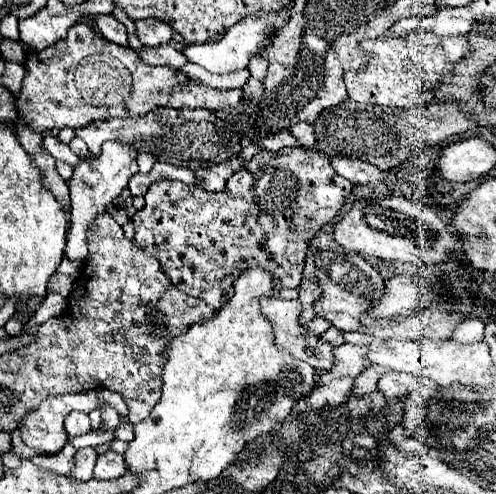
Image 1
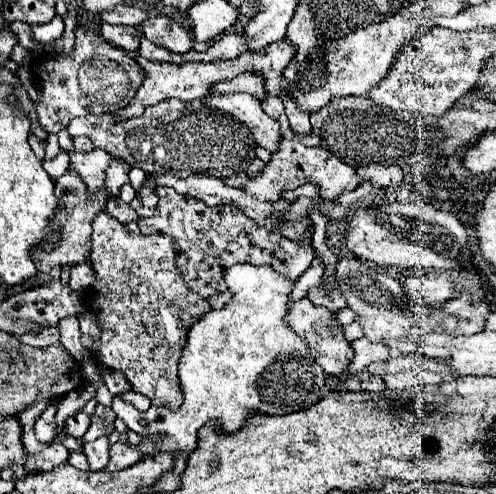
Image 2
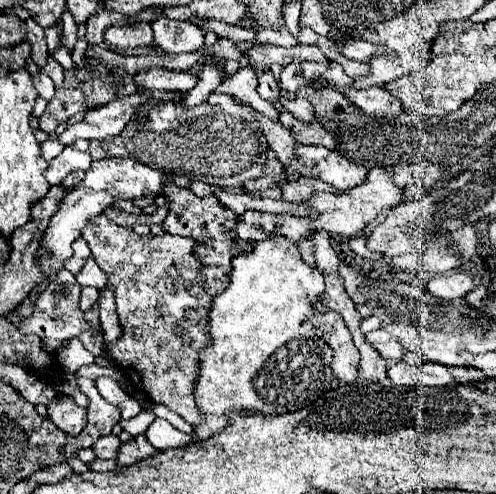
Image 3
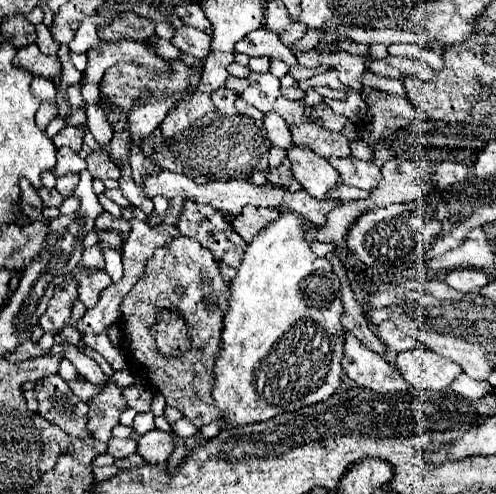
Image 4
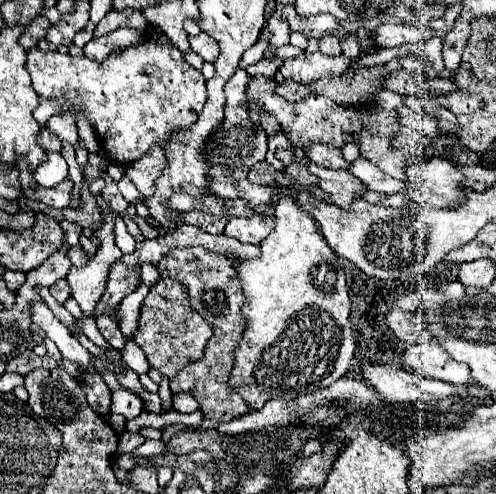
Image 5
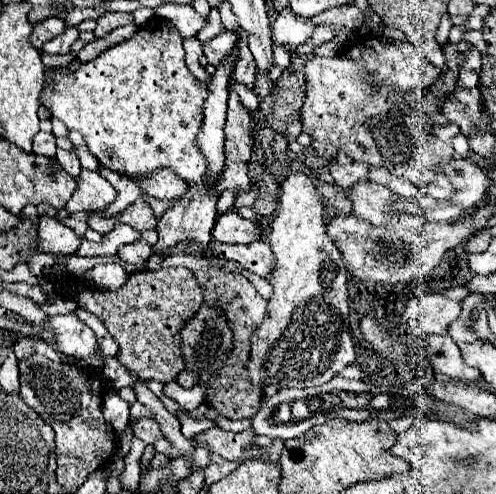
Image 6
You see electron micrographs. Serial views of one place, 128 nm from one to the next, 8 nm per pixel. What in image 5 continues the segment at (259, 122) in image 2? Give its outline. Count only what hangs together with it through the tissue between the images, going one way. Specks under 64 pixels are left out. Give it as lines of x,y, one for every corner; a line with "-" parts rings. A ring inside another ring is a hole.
308,162
306,168
318,178
318,186
330,196
330,202
340,208
350,208
350,202
366,190
366,186
346,170
322,168
314,162

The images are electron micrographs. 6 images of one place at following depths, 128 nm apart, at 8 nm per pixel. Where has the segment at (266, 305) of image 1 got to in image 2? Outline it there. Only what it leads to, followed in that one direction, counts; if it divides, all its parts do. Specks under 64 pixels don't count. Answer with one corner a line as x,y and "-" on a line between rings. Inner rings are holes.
302,298
302,300
298,300
298,302
288,304
286,324
288,324
300,338
306,340
306,344
310,346
310,354
312,354
314,360
324,368
326,374
330,374
330,376
340,376
340,374
348,368
348,362
352,360
354,352
352,352
352,348
348,348
350,344
344,340
342,326
334,320
334,314
332,314
332,312
328,312
326,308
316,308
308,298

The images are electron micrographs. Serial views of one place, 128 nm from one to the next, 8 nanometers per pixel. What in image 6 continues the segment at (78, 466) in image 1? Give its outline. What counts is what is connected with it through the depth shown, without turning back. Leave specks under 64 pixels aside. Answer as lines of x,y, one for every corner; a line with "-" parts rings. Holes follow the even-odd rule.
140,418
134,424
134,434
144,442
144,444
154,444
158,438
162,438
160,426
154,418

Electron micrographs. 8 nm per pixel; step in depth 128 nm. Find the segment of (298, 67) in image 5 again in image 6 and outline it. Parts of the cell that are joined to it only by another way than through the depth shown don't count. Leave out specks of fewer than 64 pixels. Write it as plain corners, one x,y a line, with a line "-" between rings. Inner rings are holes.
368,36
368,40
362,40
362,48
352,46
334,58
320,58
320,56
308,54
304,58
306,98
298,112
302,122
302,132
312,136
312,150
319,157
335,159
339,150
344,149
350,156
354,156
354,160
367,162
372,166
384,166
394,176
410,180
414,186
422,186
422,188
430,186
430,192
434,198
446,200
452,194
452,186
440,172
436,172
436,168
442,160
454,158
454,148
438,140
432,134
432,124
422,116
418,116
414,110
414,104
418,102
418,98
426,94
424,88
432,86
438,80
438,76
440,76
440,70
428,58
424,58
412,42
392,44
392,42
386,42
386,38
382,40
380,36
-
368,92
380,92
382,96
368,98
366,96

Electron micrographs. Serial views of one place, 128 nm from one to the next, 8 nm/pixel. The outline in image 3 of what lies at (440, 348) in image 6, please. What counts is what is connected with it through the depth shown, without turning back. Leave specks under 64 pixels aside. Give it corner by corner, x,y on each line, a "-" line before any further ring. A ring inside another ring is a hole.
402,362
390,364
388,378
394,386
446,386
454,378
442,364
424,364
408,366

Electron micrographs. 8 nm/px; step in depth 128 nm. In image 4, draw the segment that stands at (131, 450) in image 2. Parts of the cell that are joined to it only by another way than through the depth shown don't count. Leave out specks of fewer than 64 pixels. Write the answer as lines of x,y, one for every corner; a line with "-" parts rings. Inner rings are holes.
152,430
144,436
140,436
136,454
140,454
150,464
166,464
166,460
170,458
170,454
174,450
176,440
186,442
188,448
194,448
196,444
200,444
200,438
194,438
194,436
186,438
186,440
180,440
176,434
168,434
168,432
162,432
162,430

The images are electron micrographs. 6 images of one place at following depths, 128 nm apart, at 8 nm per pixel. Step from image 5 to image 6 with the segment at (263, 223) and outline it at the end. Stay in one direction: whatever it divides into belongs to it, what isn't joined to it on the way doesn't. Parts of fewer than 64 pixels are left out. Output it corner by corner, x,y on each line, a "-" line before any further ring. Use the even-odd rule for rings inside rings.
226,212
216,220
212,236
226,244
252,244
262,238
262,226
258,222
246,220
236,212

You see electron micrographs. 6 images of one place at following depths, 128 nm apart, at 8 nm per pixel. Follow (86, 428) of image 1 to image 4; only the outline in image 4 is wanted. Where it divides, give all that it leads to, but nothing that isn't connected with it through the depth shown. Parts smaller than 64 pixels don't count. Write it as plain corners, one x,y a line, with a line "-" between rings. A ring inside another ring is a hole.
58,374
38,380
34,394
42,418
60,426
70,436
88,434
86,430
88,404
80,402

